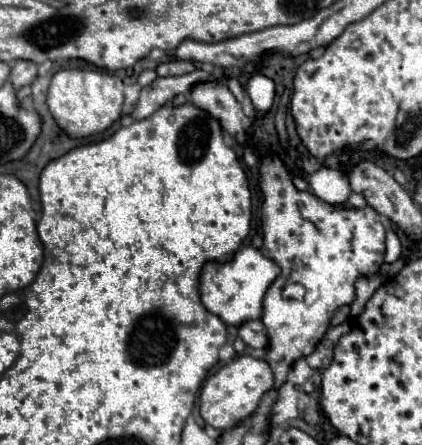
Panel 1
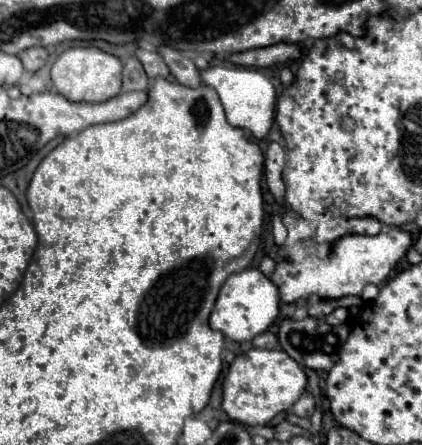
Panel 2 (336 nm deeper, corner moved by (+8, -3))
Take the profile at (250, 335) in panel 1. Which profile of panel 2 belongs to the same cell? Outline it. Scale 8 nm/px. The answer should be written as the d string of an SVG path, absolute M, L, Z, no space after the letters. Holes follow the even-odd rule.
M264 331L264 333L256 335L256 339L252 339L252 345L260 347L260 349L276 349L278 347L278 339L274 337L274 333Z

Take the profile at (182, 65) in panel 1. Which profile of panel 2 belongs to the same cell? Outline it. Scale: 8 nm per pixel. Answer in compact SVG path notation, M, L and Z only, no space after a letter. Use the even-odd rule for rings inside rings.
M136 49L136 59L144 65L144 71L150 79L156 79L156 77L168 77L170 71L168 71L168 65L164 63L164 59L158 55L158 53L152 53L152 51L144 51L144 49Z

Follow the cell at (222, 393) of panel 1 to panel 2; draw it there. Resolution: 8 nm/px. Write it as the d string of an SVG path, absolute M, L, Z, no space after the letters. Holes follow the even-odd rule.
M250 349L248 353L236 355L236 359L230 363L228 373L222 381L222 409L232 419L242 423L238 411L252 413L256 419L262 419L264 425L270 423L278 413L288 411L292 403L304 393L306 389L306 373L304 369L282 349Z

